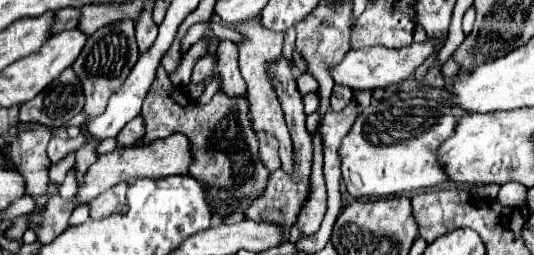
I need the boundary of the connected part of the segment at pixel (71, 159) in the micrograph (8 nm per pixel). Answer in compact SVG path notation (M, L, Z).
M69 153L57 164L53 164L49 169L49 181L52 183L63 183L68 169L75 163L75 153Z

